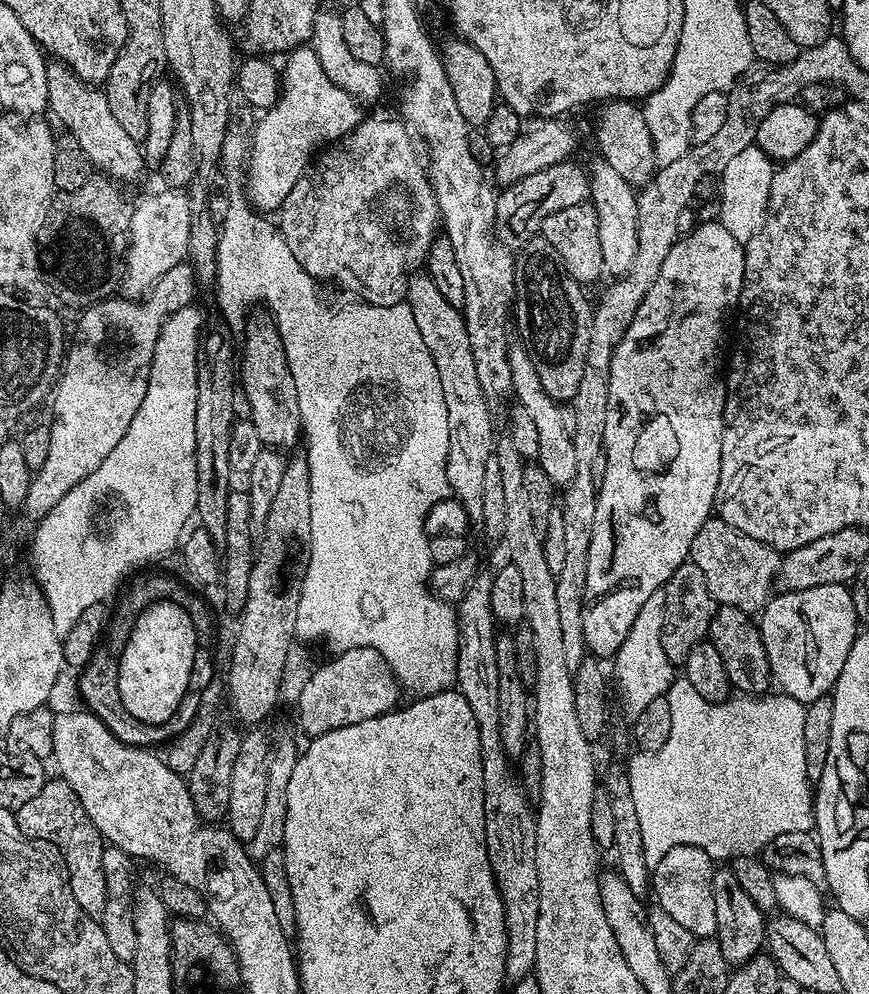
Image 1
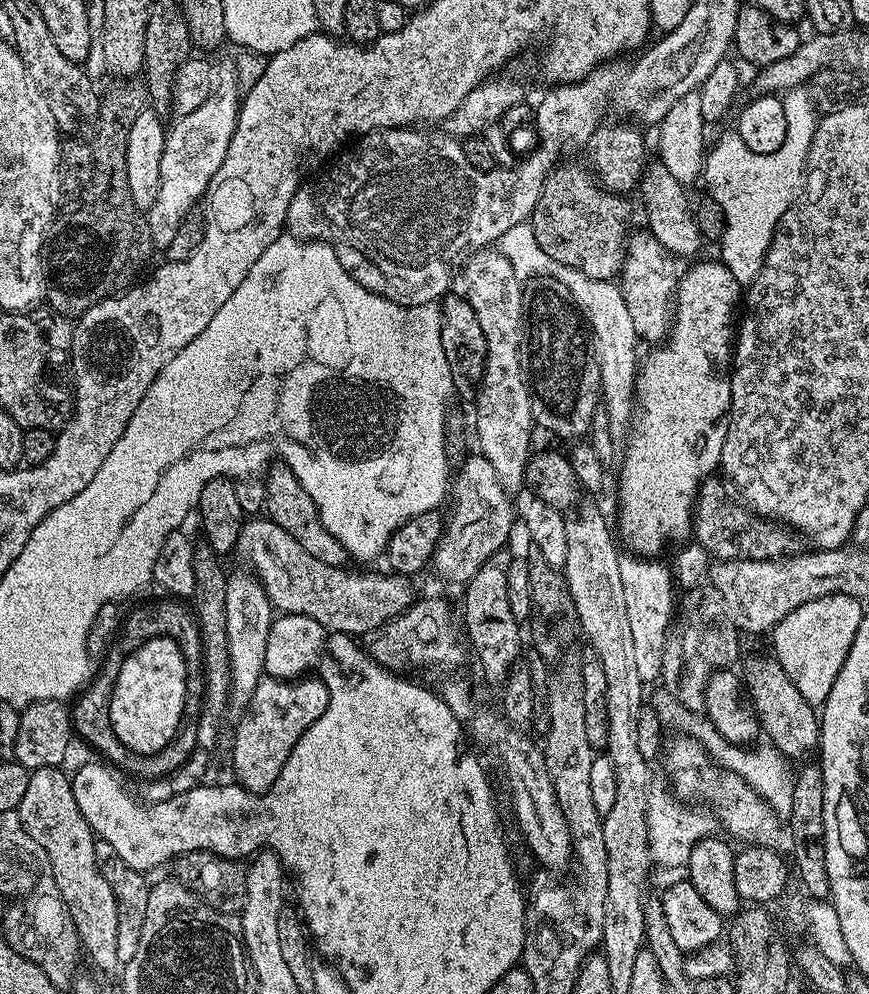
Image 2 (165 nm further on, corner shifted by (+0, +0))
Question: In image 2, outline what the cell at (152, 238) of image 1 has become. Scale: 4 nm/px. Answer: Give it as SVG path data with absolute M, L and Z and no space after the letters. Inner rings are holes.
M228 74L215 81L212 93L192 113L181 115L177 124L167 129L162 150L162 190L158 190L158 198L154 198L154 206L146 210L148 229L152 235L152 243L157 249L168 248L176 240L184 219L192 212L192 207L199 205L204 192L212 184L214 174L218 174L218 166L222 166L222 158L226 158L226 150L230 150L230 142L234 138L236 123L240 117L242 96L237 91L235 75Z

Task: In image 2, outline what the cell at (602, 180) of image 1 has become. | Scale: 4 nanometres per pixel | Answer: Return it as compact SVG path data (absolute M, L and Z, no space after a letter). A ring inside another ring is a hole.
M647 230L633 231L628 237L624 254L624 267L620 269L618 287L630 310L634 330L641 341L649 340L649 345L656 346L667 337L674 319L674 297L678 283L676 272L677 257L672 256Z

